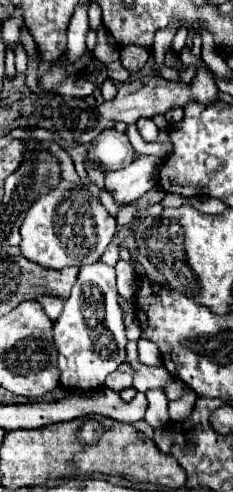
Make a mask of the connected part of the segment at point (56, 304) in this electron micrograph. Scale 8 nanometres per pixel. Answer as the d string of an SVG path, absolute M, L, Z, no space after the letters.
M40 297L38 301L42 303L46 315L48 315L52 321L56 321L56 319L60 317L60 311L62 311L62 307L64 307L64 301L62 301L62 299L58 299L58 297Z

